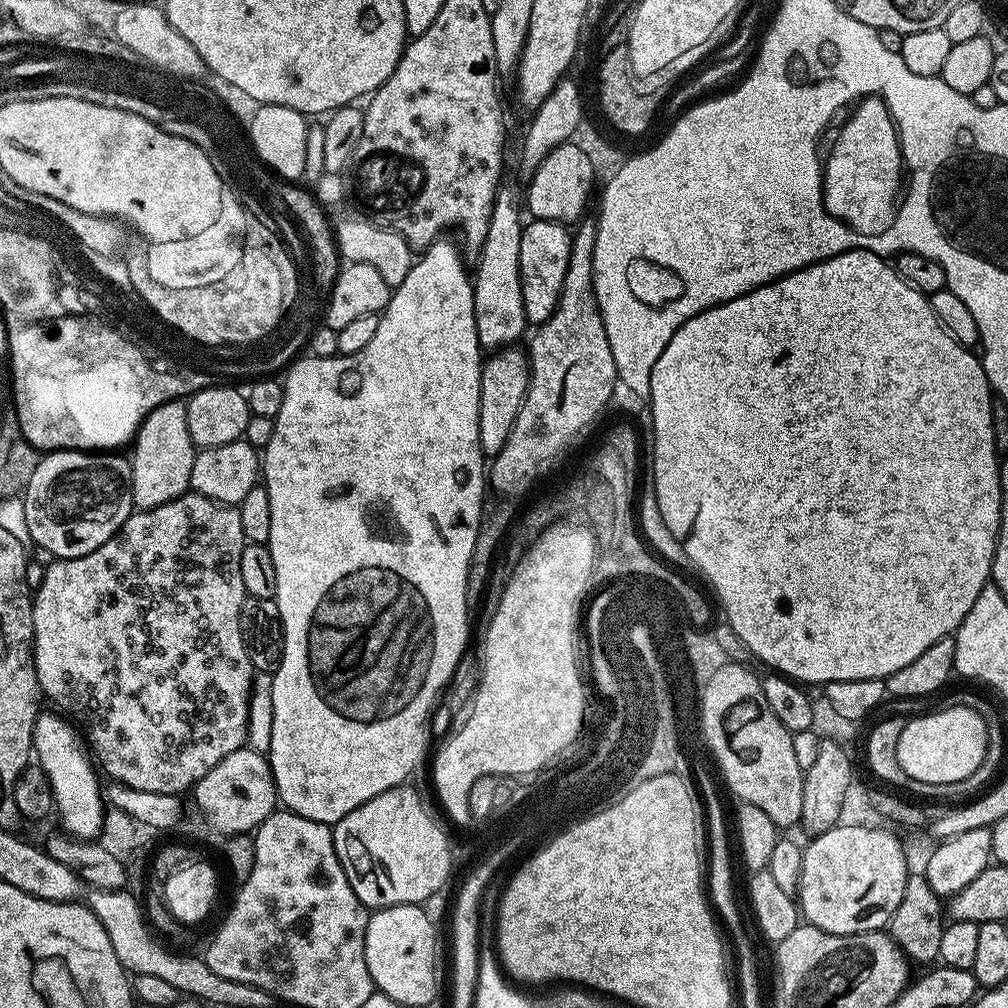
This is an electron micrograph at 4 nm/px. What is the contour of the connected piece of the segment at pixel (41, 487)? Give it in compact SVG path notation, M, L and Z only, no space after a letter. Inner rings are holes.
M52 450L47 453L38 462L37 469L31 475L30 480L22 492L22 499L26 510L26 524L30 530L30 538L35 547L45 548L49 552L49 557L69 560L70 558L78 558L90 554L94 550L98 550L98 546L102 546L108 539L117 532L122 525L128 521L128 517L134 511L132 503L132 462L127 455L113 454L108 450Z

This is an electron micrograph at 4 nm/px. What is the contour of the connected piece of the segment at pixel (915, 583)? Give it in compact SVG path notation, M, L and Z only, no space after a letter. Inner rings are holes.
M851 248L849 252L838 254L829 260L812 264L809 268L799 268L789 276L783 276L773 284L763 284L745 296L734 298L725 304L715 304L704 312L690 318L670 338L666 350L654 362L654 370L650 378L650 411L652 414L652 444L656 449L652 452L652 485L651 491L657 498L658 510L666 530L678 538L691 563L704 571L706 579L712 583L720 604L724 607L727 623L731 624L736 637L746 645L749 653L769 664L769 669L783 674L805 685L823 686L835 680L884 680L890 674L902 670L902 666L910 666L914 658L919 658L926 649L934 646L942 638L953 635L960 627L962 618L966 618L970 606L978 594L990 583L992 559L996 553L996 536L1000 532L1000 466L998 453L994 444L994 430L991 426L991 408L994 393L989 385L988 376L984 373L981 357L975 351L961 346L952 335L938 322L932 309L932 302L923 292L914 290L903 280L895 267L885 257L876 252L867 252L865 248ZM664 440L688 440L684 448L668 448L663 452L660 447Z

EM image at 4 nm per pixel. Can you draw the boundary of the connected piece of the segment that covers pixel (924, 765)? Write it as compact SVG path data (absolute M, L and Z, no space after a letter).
M956 704L953 708L944 708L929 716L916 716L912 721L909 719L898 738L898 762L910 778L923 784L957 784L970 778L970 774L982 766L984 755L988 752L989 739L990 725L977 714L975 707L963 708Z

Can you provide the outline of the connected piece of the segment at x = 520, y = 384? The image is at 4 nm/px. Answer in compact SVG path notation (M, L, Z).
M509 346L493 351L492 356L483 361L480 370L480 409L478 410L478 438L480 439L480 448L484 451L485 457L495 458L506 446L506 438L510 438L512 433L512 423L522 406L524 396L528 392L528 358L523 351L519 352L519 347Z

